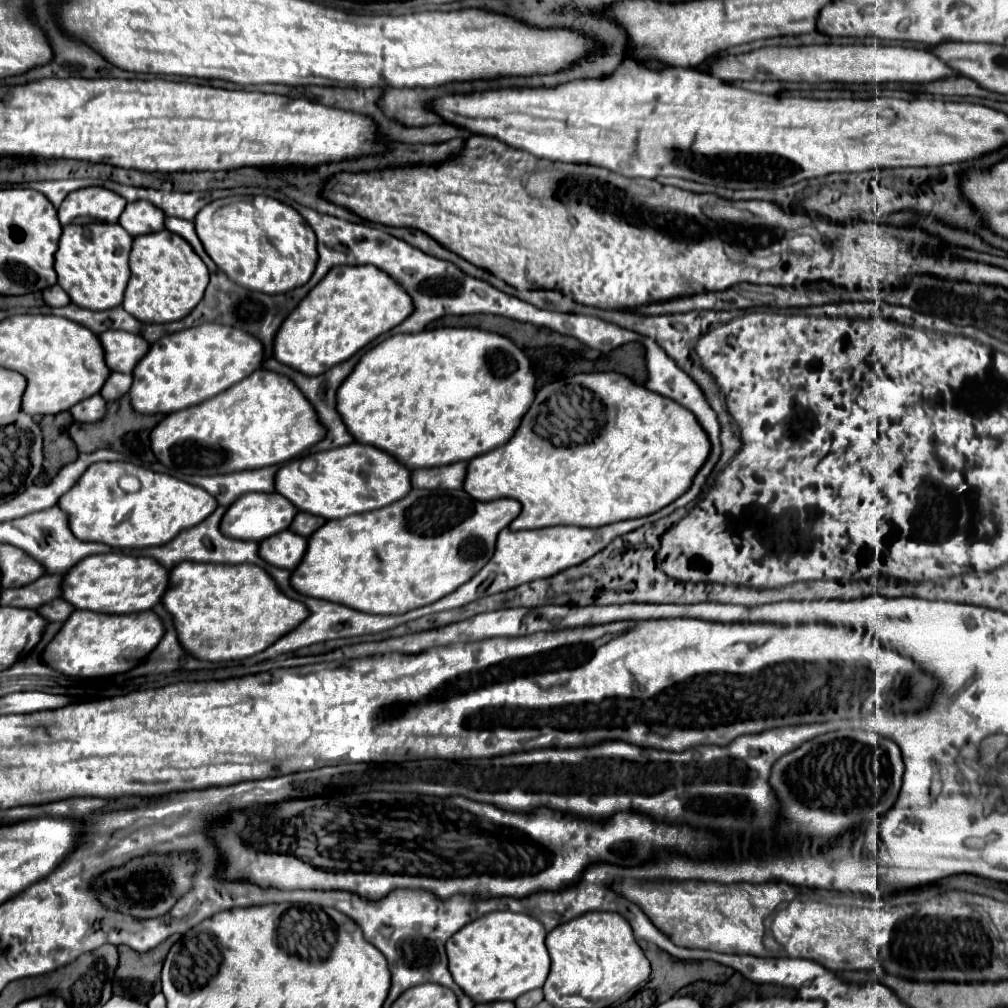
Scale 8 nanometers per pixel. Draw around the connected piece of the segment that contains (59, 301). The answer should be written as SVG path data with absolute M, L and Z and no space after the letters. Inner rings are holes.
M52 285L52 287L44 289L44 301L46 301L46 305L50 305L50 307L64 307L64 305L70 303L68 295L66 295L58 285Z

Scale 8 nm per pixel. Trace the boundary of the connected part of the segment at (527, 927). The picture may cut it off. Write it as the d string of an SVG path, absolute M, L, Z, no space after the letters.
M496 911L464 925L448 943L450 973L456 985L474 1001L514 1001L526 991L544 985L550 971L550 955L544 945L546 929L524 913Z

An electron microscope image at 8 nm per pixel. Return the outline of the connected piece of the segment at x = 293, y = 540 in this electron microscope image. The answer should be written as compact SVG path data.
M282 531L278 535L272 535L260 543L258 555L280 569L290 569L300 563L300 555L304 555L306 539L292 533L292 531Z

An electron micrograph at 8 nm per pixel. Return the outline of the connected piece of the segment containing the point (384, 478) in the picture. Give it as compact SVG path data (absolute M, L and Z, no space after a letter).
M362 443L320 451L312 455L318 463L312 473L300 471L300 461L288 461L276 473L276 491L286 497L298 511L324 519L342 519L352 513L366 513L402 499L410 487L410 471L392 455Z

